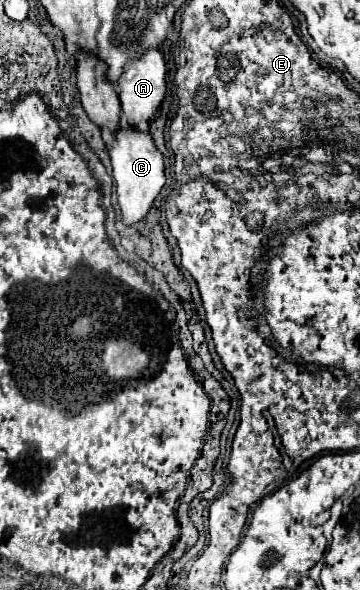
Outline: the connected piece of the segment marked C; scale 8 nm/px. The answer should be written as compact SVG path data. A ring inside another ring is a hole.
M122 122L118 134L114 136L114 144L110 148L110 158L112 158L112 166L114 166L112 176L116 180L116 192L118 192L118 204L122 210L122 222L126 226L134 226L146 218L156 196L160 194L162 186L166 184L162 154L156 150L148 132L130 130L130 126L126 126Z

